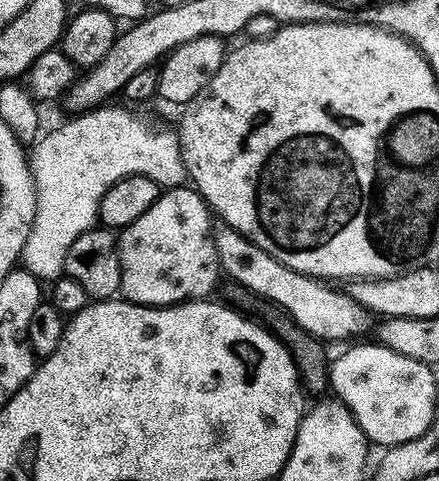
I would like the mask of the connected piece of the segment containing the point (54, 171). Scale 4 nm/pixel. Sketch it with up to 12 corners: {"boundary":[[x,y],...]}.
{"boundary":[[91,108],[32,145],[20,263],[42,282],[145,175],[186,183],[176,131]]}

